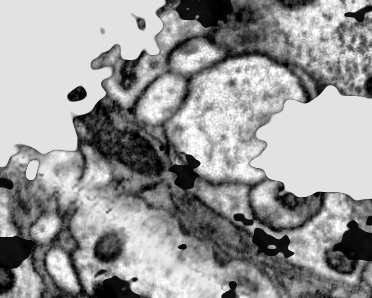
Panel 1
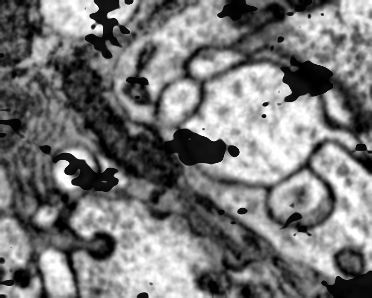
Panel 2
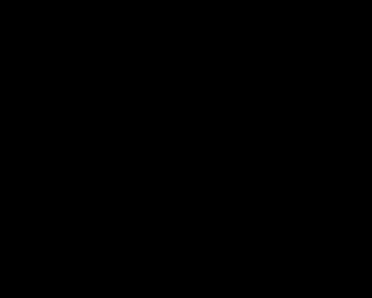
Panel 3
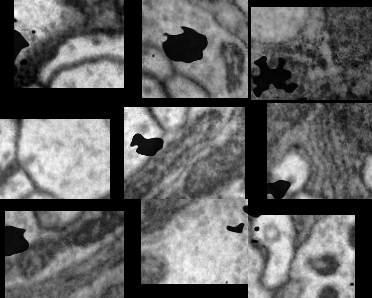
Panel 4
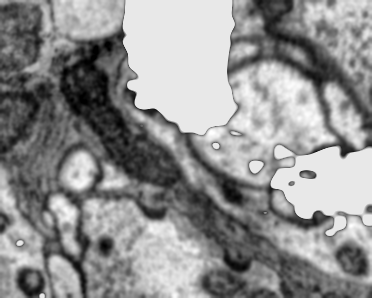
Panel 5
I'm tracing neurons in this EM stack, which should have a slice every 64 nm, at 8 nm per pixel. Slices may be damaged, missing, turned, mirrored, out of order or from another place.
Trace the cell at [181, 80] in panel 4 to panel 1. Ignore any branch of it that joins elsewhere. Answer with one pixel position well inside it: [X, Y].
[164, 100]

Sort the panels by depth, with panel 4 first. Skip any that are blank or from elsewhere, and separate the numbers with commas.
4, 5, 2, 1

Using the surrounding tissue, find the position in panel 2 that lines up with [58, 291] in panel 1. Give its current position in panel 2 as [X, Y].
[50, 287]

